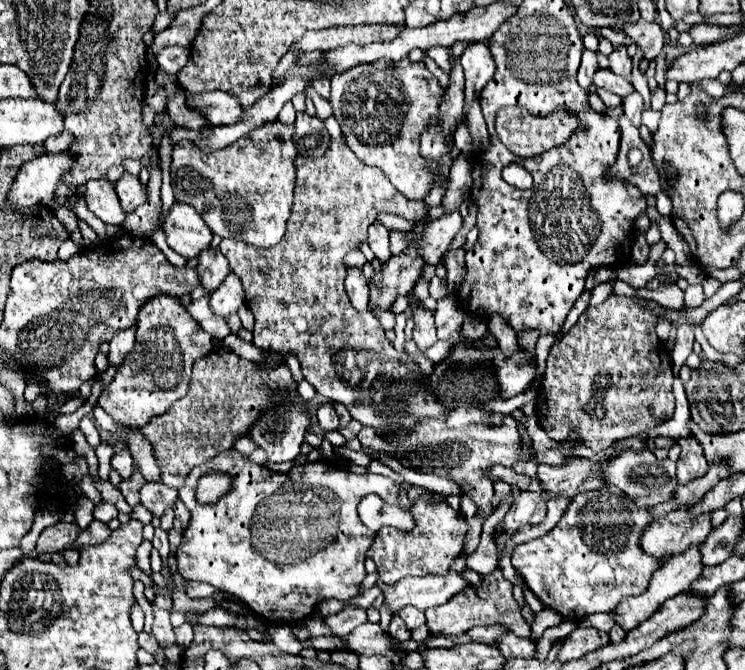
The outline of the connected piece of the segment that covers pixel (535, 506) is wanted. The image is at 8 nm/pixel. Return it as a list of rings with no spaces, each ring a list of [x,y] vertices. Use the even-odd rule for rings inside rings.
[[[525,490],[519,492],[503,518],[503,530],[495,536],[497,546],[505,548],[521,526],[541,524],[545,516],[547,516],[547,506],[545,506],[545,498],[539,492],[525,492]]]

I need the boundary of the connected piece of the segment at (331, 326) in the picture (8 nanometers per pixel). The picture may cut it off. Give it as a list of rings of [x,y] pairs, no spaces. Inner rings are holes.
[[[331,116],[325,120],[325,126],[331,134],[329,148],[325,156],[321,158],[297,158],[297,182],[295,182],[295,200],[291,208],[291,216],[287,220],[287,232],[279,244],[273,248],[251,248],[245,242],[235,242],[235,240],[221,240],[221,252],[229,260],[231,270],[241,278],[245,296],[247,296],[247,306],[255,314],[255,328],[253,328],[253,344],[265,350],[275,350],[283,353],[293,353],[303,368],[305,380],[321,392],[325,398],[333,402],[341,402],[347,406],[351,416],[359,420],[363,426],[373,426],[377,434],[385,430],[395,430],[395,428],[409,428],[413,422],[419,418],[445,418],[449,412],[441,404],[435,402],[435,398],[426,396],[428,391],[426,385],[420,381],[413,382],[419,388],[425,390],[425,396],[417,396],[417,400],[409,400],[397,416],[393,416],[393,408],[389,408],[389,400],[377,408],[377,380],[369,380],[365,372],[357,372],[361,364],[377,364],[377,332],[385,332],[381,322],[371,314],[371,312],[357,312],[353,310],[343,282],[349,272],[349,266],[343,262],[345,254],[351,250],[359,250],[361,244],[367,240],[367,226],[377,220],[381,212],[397,214],[409,222],[419,222],[427,212],[429,206],[423,200],[409,200],[393,184],[389,178],[375,166],[363,164],[347,146],[343,132],[337,124],[337,120]]]

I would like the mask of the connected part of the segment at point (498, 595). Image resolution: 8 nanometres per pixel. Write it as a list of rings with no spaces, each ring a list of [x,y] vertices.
[[[495,570],[489,576],[483,576],[481,588],[465,588],[457,596],[453,596],[447,604],[425,610],[427,616],[427,628],[433,636],[455,636],[465,634],[473,626],[491,626],[491,624],[503,624],[511,628],[517,636],[529,636],[531,626],[521,618],[519,604],[513,598],[513,584],[503,578],[501,570]]]

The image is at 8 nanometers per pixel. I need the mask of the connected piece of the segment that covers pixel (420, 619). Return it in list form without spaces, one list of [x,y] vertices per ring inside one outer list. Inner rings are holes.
[[[401,608],[399,616],[403,618],[403,622],[407,624],[407,628],[409,628],[409,630],[413,630],[413,628],[417,628],[417,626],[421,626],[421,624],[425,622],[423,612],[421,612],[421,610],[417,610],[417,608]]]

